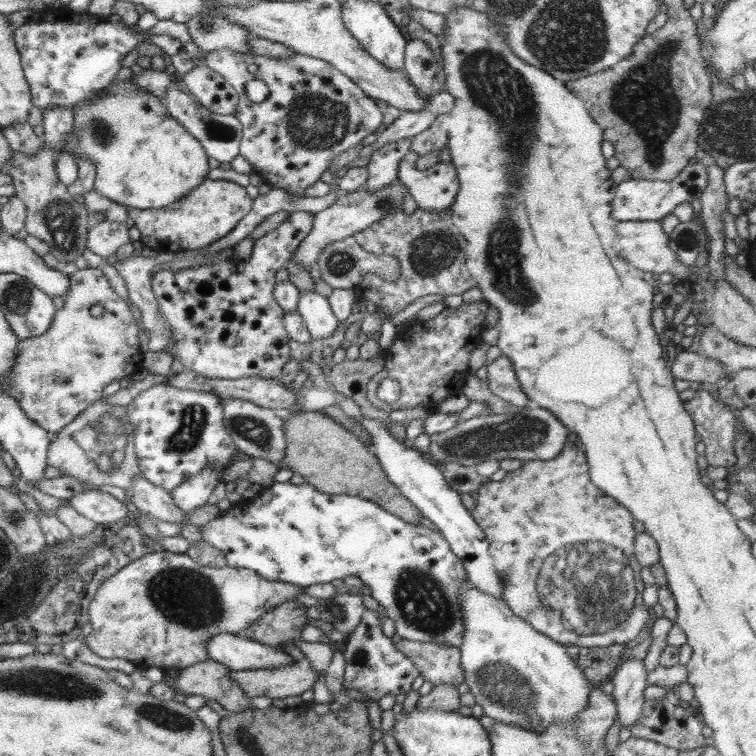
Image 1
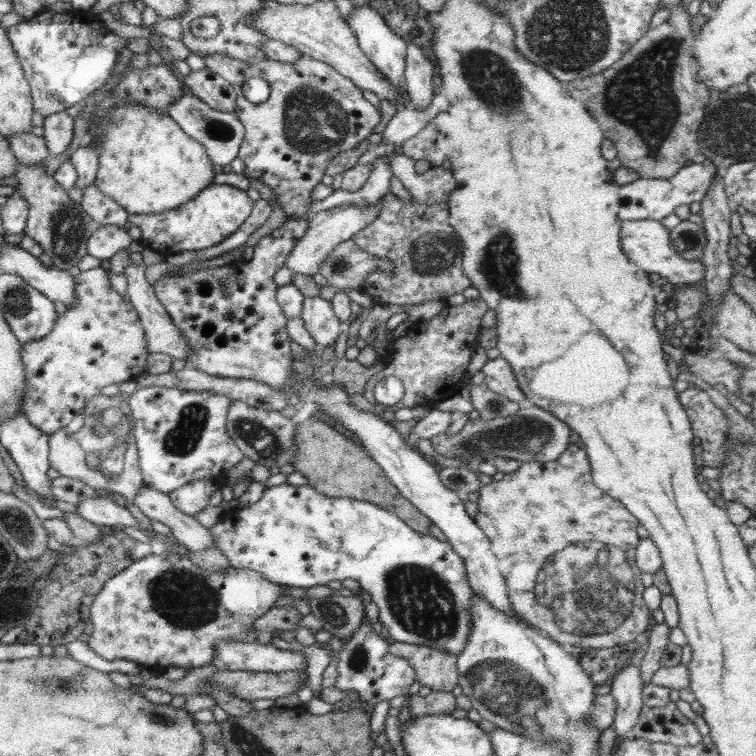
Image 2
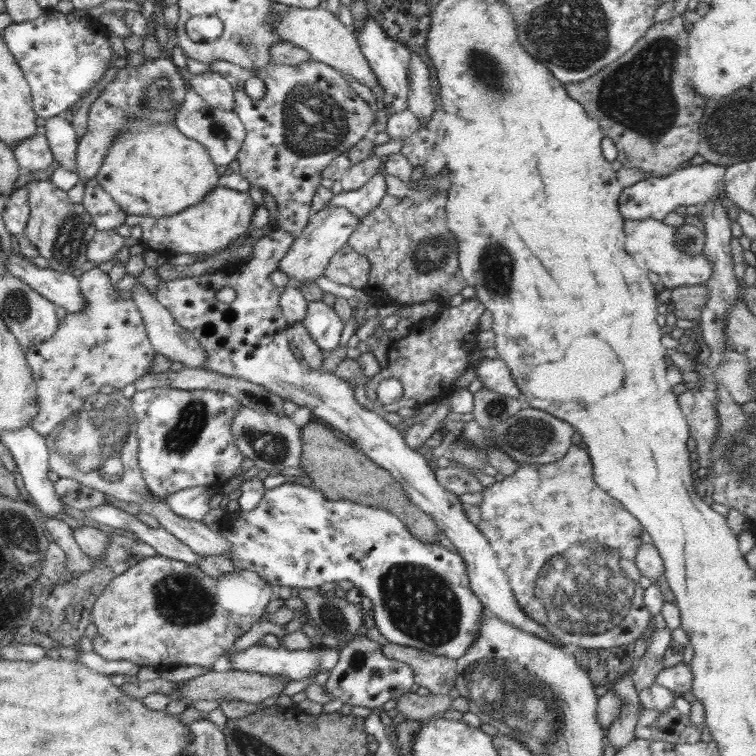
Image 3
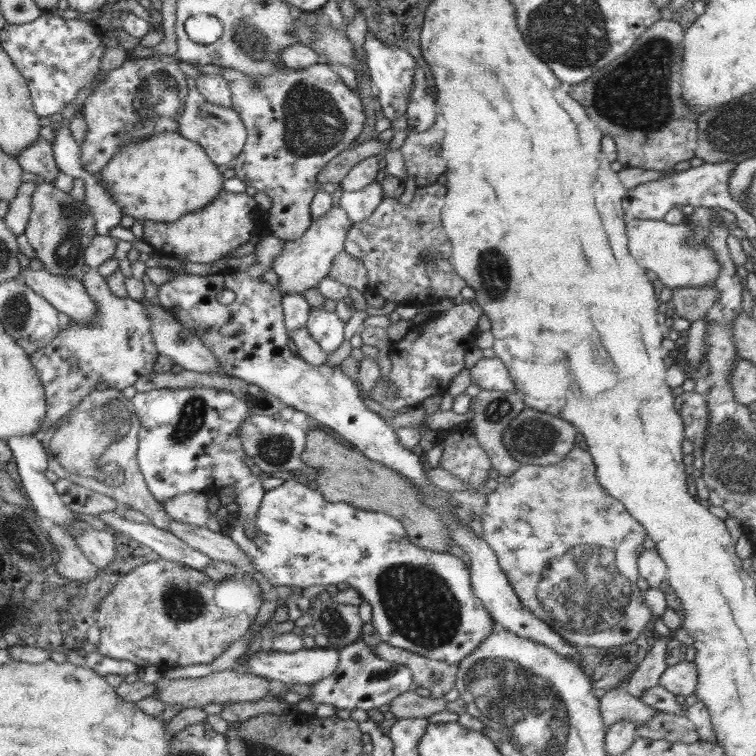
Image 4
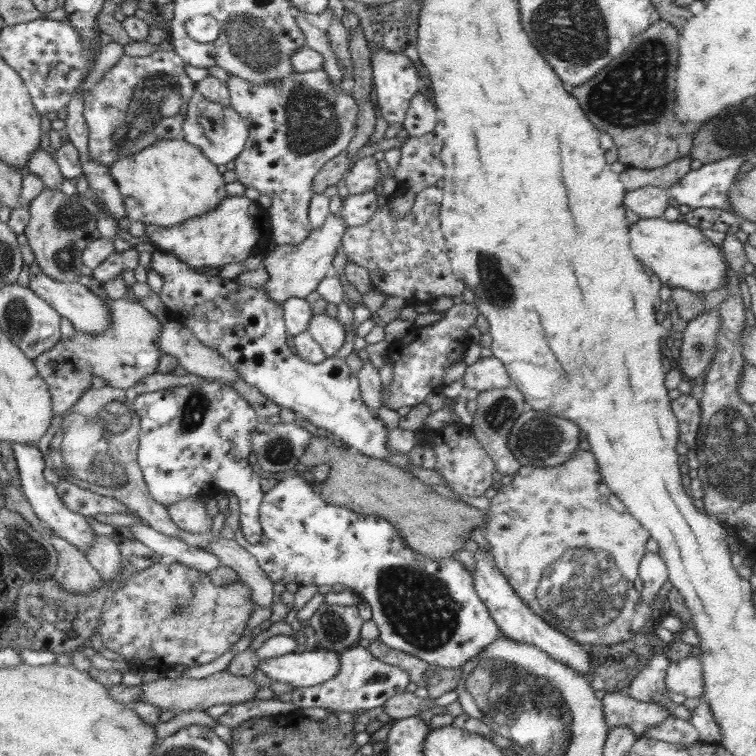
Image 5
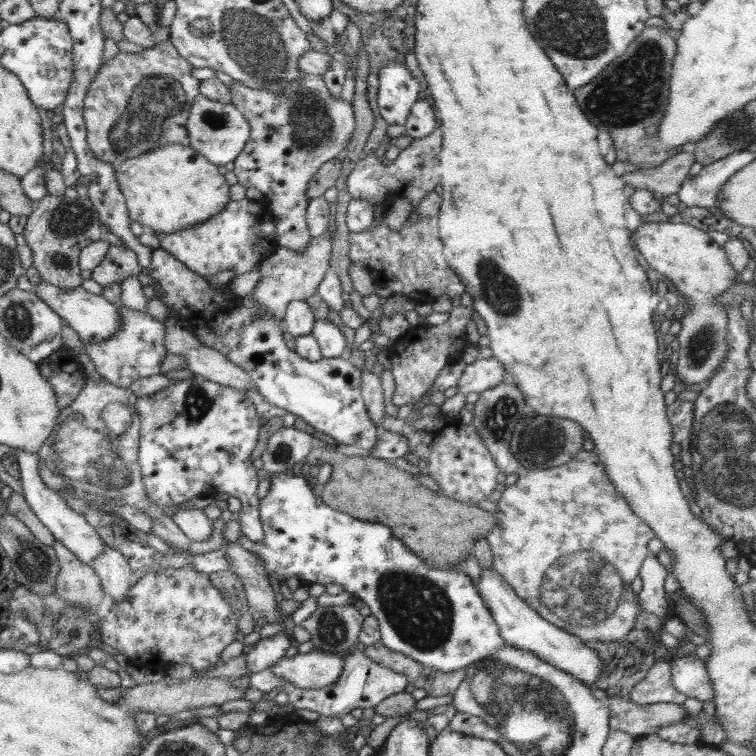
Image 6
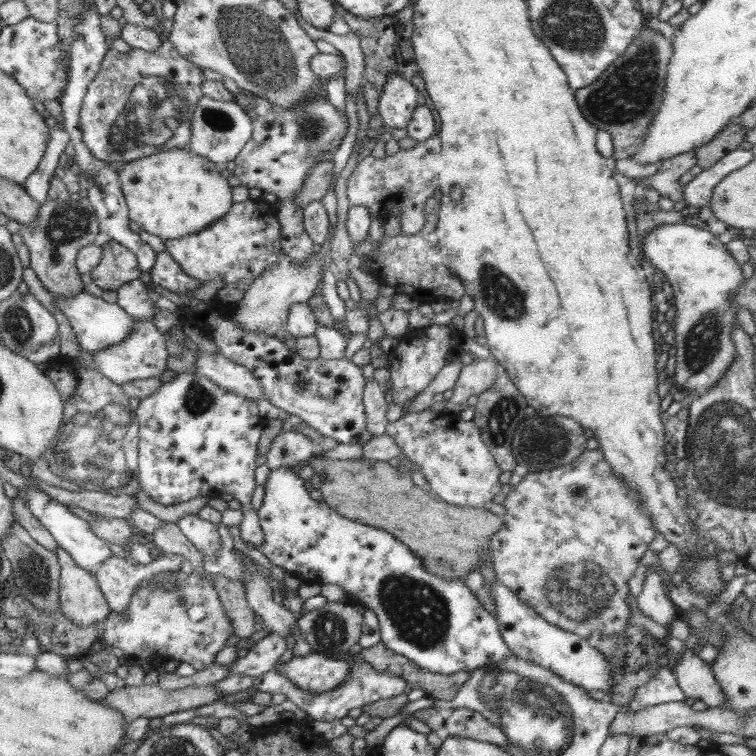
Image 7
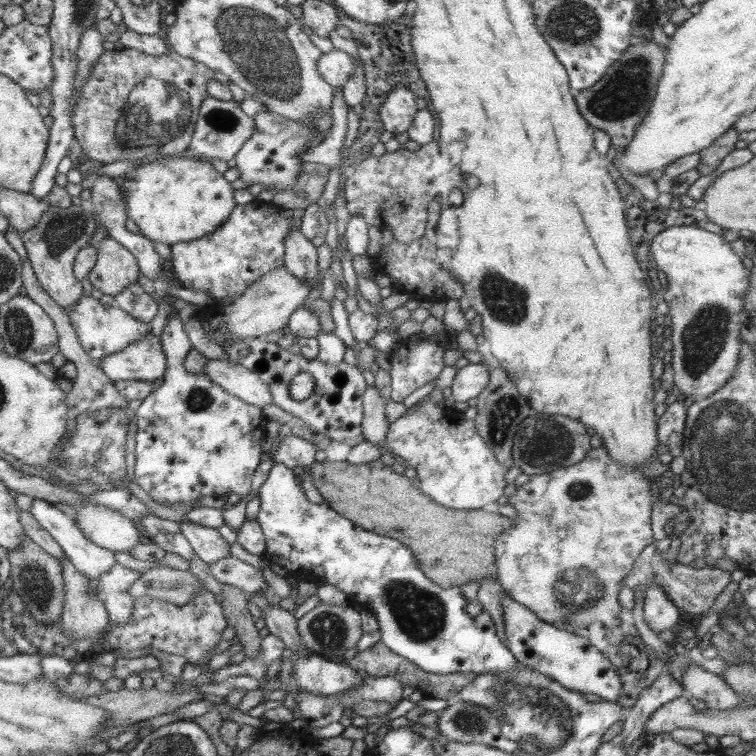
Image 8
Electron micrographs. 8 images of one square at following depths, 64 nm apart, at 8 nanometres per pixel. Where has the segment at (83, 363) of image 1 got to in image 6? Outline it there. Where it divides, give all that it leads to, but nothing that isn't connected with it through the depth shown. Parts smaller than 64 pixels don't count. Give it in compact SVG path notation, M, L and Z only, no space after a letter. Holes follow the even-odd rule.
M119 303L117 305L121 320L119 330L110 339L98 343L84 343L84 352L101 378L114 386L128 389L132 382L162 372L162 361L168 353L164 344L168 330L165 324L155 320L147 311L138 311ZM62 346L37 365L40 374L52 384L60 410L68 408L80 394L86 380L78 356L68 346Z

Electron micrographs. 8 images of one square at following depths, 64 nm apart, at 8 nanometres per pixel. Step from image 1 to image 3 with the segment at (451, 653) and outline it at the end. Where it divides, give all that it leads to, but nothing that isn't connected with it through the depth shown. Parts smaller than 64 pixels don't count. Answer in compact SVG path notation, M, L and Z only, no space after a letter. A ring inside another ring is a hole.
M390 642L382 645L382 653L408 664L413 669L415 683L425 686L433 695L448 695L455 687L457 665L452 658Z

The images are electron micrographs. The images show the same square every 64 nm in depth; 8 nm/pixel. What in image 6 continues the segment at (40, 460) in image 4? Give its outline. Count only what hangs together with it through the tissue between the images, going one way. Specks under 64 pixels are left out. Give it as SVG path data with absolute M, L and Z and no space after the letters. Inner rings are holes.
M18 449L17 462L20 468L20 480L22 483L22 494L26 502L30 505L32 512L38 517L38 520L48 528L55 541L62 542L76 557L85 564L91 566L104 549L103 540L97 534L97 529L86 521L83 514L77 513L67 505L67 502L60 498L58 491L49 488L40 477L40 460L38 453L30 453Z

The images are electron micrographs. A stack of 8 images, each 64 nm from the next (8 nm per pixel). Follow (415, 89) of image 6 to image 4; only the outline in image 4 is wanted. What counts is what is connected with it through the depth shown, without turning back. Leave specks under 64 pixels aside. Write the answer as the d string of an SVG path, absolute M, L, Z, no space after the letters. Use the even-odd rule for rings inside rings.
M367 31L364 42L365 62L369 70L369 76L375 91L378 91L378 99L382 105L385 118L395 121L396 118L406 115L409 97L413 88L413 71L415 59L403 48L389 46L380 41L374 33Z

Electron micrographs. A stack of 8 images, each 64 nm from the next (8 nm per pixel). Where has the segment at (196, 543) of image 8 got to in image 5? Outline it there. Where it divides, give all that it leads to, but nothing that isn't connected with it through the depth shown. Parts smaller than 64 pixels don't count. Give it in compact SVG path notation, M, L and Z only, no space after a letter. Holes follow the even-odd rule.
M207 494L192 495L167 506L176 527L193 534L205 534L210 531L213 520L206 511L204 497L207 497Z

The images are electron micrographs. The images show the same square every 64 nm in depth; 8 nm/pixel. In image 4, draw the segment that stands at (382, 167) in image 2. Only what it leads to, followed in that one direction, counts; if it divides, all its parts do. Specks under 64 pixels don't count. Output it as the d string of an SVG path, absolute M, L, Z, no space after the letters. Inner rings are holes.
M376 174L374 182L368 184L363 190L343 191L340 200L338 200L338 206L346 211L352 222L362 222L368 218L385 197L380 177L381 175Z

